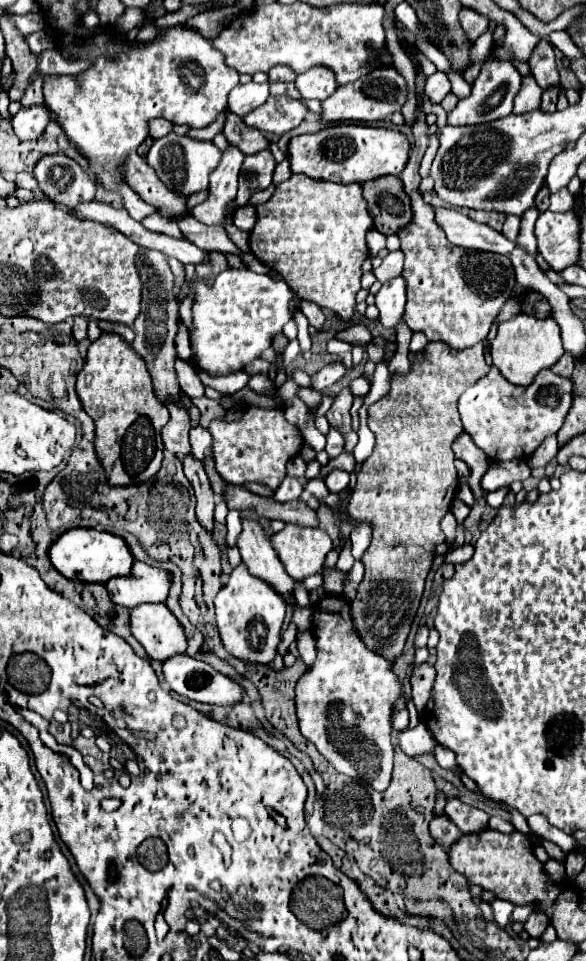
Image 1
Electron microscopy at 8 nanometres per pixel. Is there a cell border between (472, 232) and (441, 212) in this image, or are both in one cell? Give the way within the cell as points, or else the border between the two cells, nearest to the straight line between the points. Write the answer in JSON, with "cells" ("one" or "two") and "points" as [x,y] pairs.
{"cells":"one","points":[[458,218]]}

